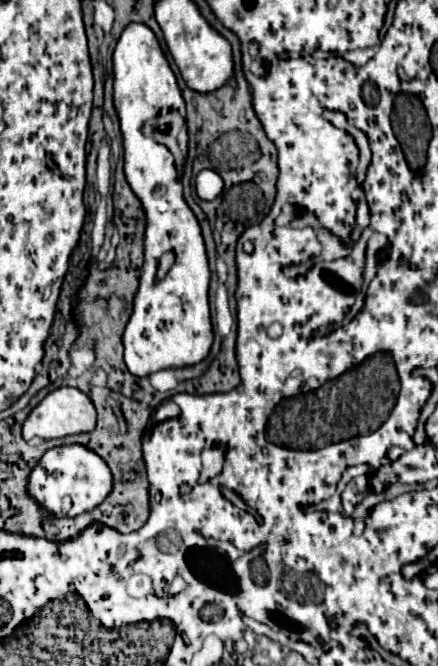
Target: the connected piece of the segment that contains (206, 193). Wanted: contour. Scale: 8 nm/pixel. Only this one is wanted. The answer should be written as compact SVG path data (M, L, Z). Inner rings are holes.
M202 170L196 176L196 194L202 200L214 200L224 188L224 182L220 178L220 174L216 174L214 170Z

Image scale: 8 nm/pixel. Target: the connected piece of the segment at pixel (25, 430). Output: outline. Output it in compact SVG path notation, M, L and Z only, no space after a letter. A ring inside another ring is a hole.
M56 388L28 414L22 426L22 436L24 440L30 440L34 436L42 440L52 440L52 438L62 438L68 434L92 432L94 426L96 426L96 410L92 400L78 388Z

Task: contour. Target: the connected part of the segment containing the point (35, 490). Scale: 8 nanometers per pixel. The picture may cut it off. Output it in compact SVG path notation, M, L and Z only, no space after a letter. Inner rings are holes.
M80 444L48 450L42 456L42 460L36 464L36 468L32 470L30 480L28 480L30 496L36 498L45 510L58 517L62 515L60 510L62 496L72 496L72 511L70 510L67 516L78 516L78 514L91 511L98 504L102 504L106 500L106 496L110 494L110 490L112 490L110 468L98 454L94 454L92 450L88 450ZM84 456L92 456L92 458L86 458L84 462L80 462L78 458L84 458Z

